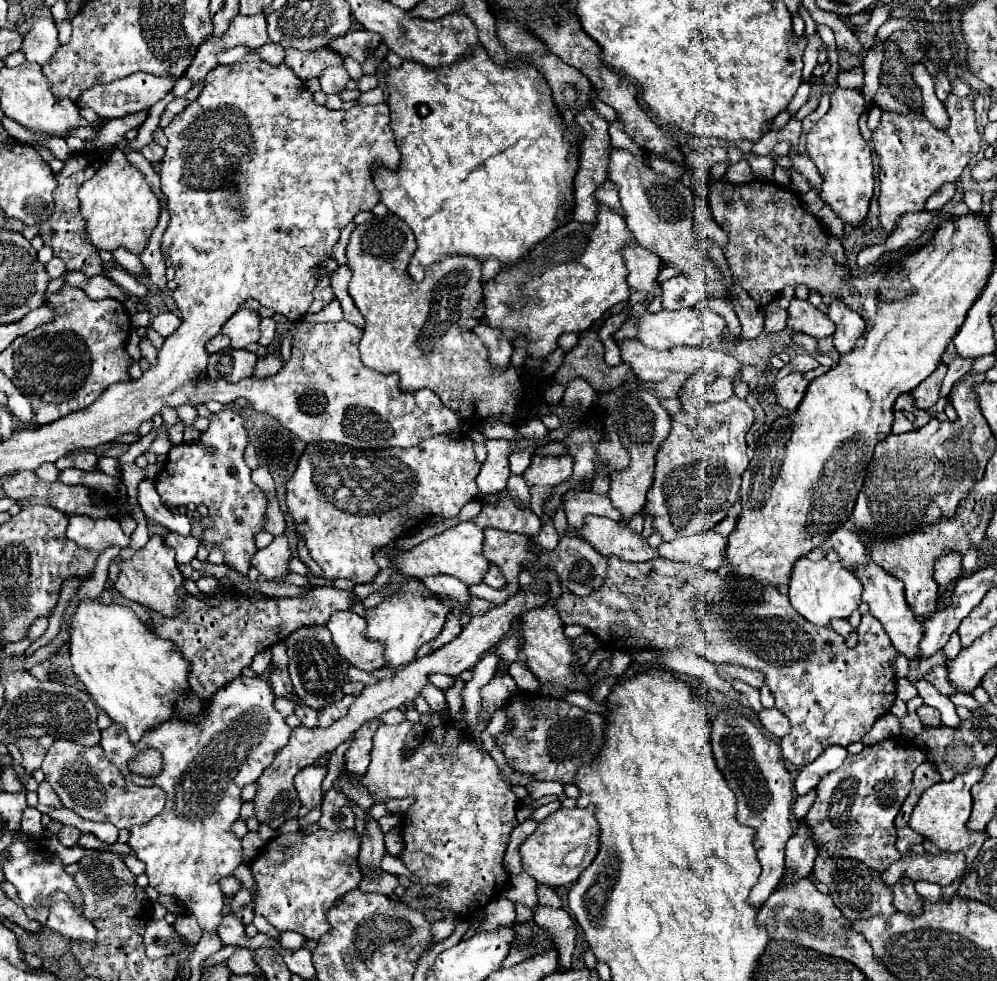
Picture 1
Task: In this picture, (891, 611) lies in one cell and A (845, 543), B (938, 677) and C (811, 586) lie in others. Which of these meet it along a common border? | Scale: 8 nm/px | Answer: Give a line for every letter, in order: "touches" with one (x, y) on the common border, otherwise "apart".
A: touches (862, 563)
B: apart
C: touches (861, 584)

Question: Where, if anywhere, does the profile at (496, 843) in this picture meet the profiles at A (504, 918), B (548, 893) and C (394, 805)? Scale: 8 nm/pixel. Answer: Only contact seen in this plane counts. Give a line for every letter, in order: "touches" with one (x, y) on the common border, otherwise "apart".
A: touches (489, 901)
B: apart
C: touches (401, 798)

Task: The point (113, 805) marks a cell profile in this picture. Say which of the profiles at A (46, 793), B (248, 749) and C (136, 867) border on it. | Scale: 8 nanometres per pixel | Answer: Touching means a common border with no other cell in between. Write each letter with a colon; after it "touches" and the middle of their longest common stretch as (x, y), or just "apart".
A: touches (54, 792)
B: touches (135, 785)
C: apart

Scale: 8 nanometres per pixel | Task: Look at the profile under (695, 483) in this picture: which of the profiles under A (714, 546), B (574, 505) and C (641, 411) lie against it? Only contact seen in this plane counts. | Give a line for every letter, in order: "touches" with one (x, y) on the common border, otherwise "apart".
A: touches (687, 535)
B: apart
C: touches (655, 461)

